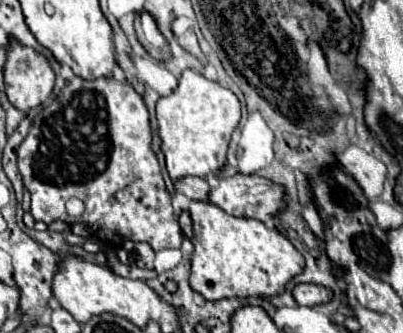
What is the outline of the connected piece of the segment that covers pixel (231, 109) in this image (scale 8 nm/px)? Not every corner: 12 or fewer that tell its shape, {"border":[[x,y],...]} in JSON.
{"border":[[185,69],[157,101],[171,179],[225,163],[241,103]]}

